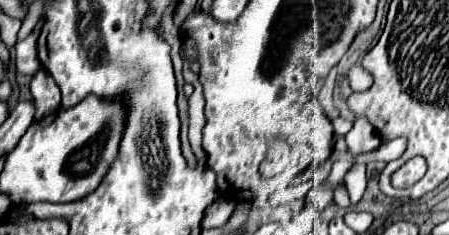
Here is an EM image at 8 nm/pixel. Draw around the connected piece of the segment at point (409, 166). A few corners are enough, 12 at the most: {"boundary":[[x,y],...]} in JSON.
{"boundary":[[424,157],[408,159],[394,175],[394,187],[410,187],[426,173]]}

